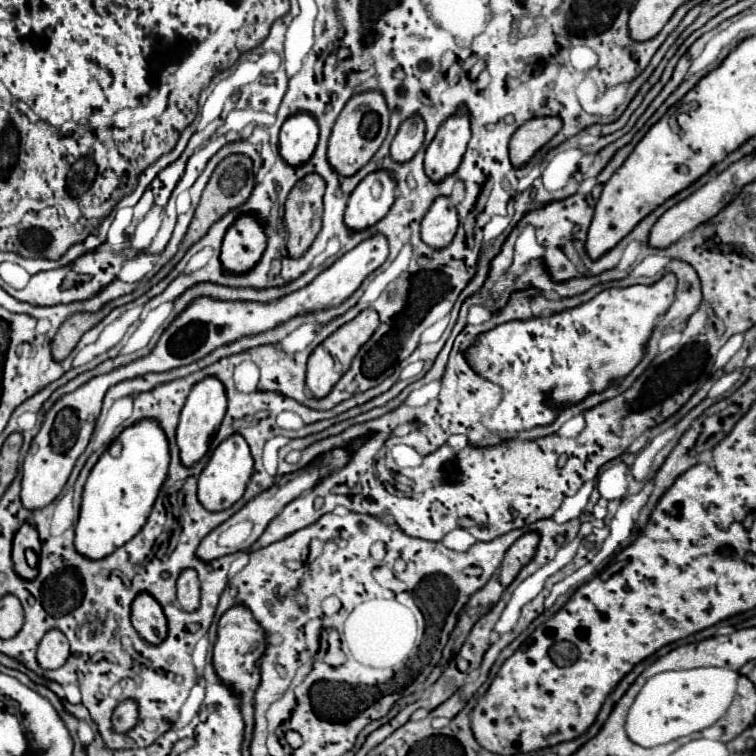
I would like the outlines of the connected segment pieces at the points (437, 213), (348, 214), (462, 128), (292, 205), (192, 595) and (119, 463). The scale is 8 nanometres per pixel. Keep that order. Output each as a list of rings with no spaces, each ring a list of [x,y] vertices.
[[[439,197],[421,221],[421,239],[433,247],[447,247],[457,233],[457,209],[447,197]]]
[[[387,171],[367,175],[349,197],[345,209],[345,225],[351,231],[361,231],[379,223],[393,205],[395,181]]]
[[[461,109],[439,127],[435,139],[425,151],[425,173],[433,183],[441,183],[459,169],[469,139],[469,115]]]
[[[319,175],[303,177],[289,193],[283,223],[287,229],[289,257],[301,257],[321,229],[325,183]]]
[[[185,569],[177,579],[177,603],[187,613],[199,609],[199,579],[193,569]]]
[[[143,419],[127,427],[117,441],[121,445],[121,455],[111,457],[103,453],[91,469],[83,489],[81,513],[75,527],[75,549],[87,559],[109,557],[143,529],[167,477],[169,443],[163,429],[153,419]]]

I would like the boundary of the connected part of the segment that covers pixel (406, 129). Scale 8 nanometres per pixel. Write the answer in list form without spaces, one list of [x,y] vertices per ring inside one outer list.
[[[419,117],[407,119],[399,127],[399,131],[397,131],[397,135],[395,135],[393,143],[391,143],[393,161],[397,161],[397,163],[411,161],[415,157],[415,153],[419,151],[419,147],[423,145],[423,137],[425,137],[423,121]]]

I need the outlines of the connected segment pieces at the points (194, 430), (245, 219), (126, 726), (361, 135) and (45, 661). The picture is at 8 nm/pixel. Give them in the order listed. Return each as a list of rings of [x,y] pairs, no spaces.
[[[207,377],[203,381],[199,381],[191,389],[191,393],[187,397],[187,403],[185,403],[183,411],[181,411],[179,425],[177,425],[177,447],[179,447],[181,463],[185,467],[195,465],[209,451],[211,437],[219,429],[225,411],[227,411],[227,397],[225,397],[225,387],[223,387],[223,383],[219,379]]]
[[[241,215],[225,233],[221,245],[223,271],[241,275],[255,267],[267,245],[261,223],[253,215]]]
[[[127,699],[127,701],[121,701],[115,711],[113,711],[113,729],[117,733],[127,733],[129,729],[135,727],[139,715],[137,715],[137,703]]]
[[[367,91],[367,93],[355,95],[343,107],[343,111],[337,117],[337,123],[333,127],[333,133],[329,137],[327,159],[329,159],[331,169],[343,177],[355,175],[377,153],[377,149],[385,141],[387,127],[389,127],[389,109],[387,109],[383,95],[379,95],[379,91]]]
[[[47,631],[47,635],[39,643],[37,661],[43,669],[59,669],[69,657],[69,643],[61,631]]]

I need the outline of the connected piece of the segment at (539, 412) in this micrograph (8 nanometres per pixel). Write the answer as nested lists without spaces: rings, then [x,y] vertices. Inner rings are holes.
[[[667,273],[663,279],[659,279],[653,285],[633,285],[627,289],[605,289],[597,297],[593,297],[589,303],[563,311],[559,315],[551,317],[539,317],[529,321],[511,321],[503,323],[489,333],[483,333],[479,337],[479,343],[475,343],[471,349],[467,349],[467,361],[475,371],[479,371],[483,377],[491,379],[493,383],[499,383],[503,387],[503,401],[493,413],[491,429],[501,431],[523,431],[537,425],[547,425],[555,419],[557,407],[545,405],[545,391],[551,391],[555,405],[567,405],[567,403],[579,403],[587,395],[595,391],[603,391],[603,387],[609,387],[613,381],[619,381],[625,377],[643,357],[643,347],[655,327],[655,319],[667,311],[675,297],[675,285],[677,279],[673,273]],[[587,369],[595,373],[595,381],[589,381]]]

